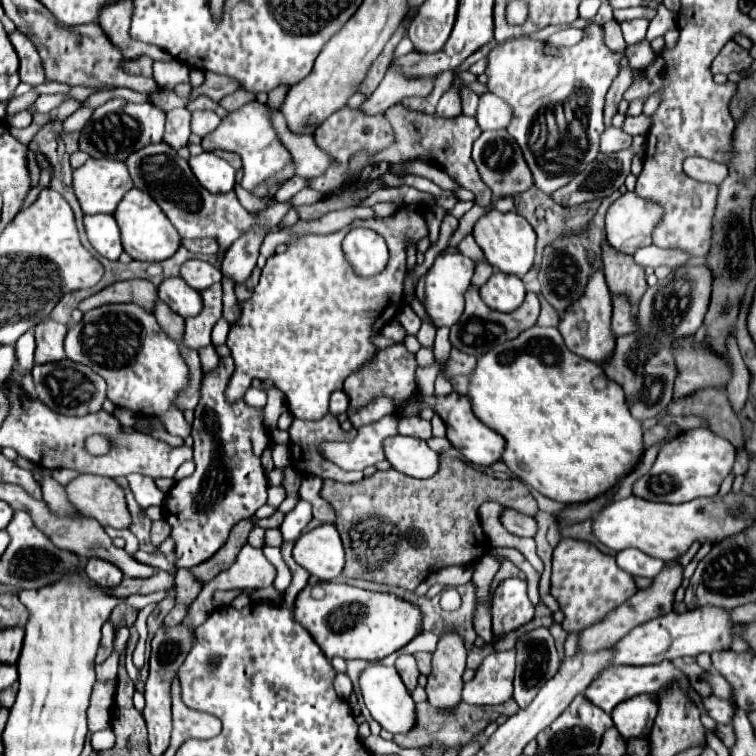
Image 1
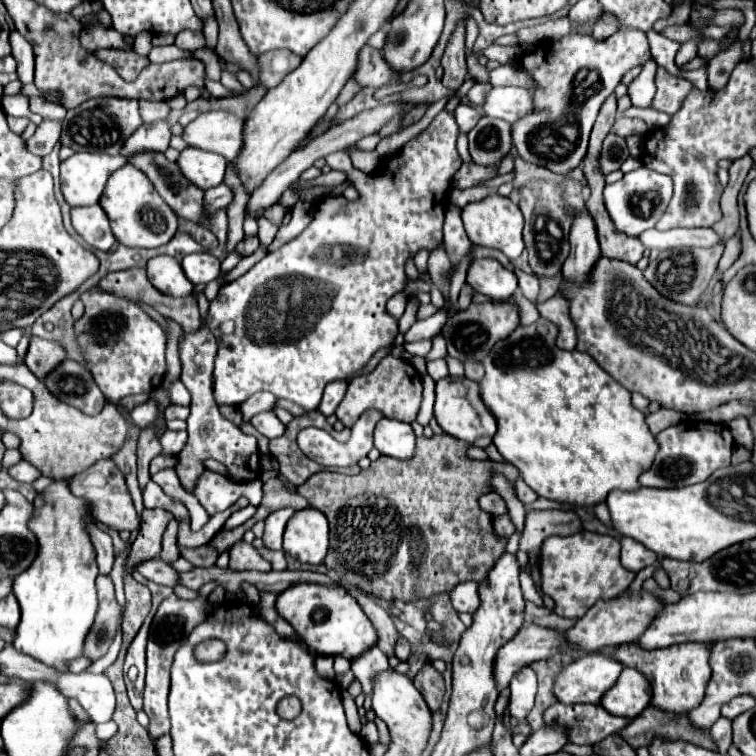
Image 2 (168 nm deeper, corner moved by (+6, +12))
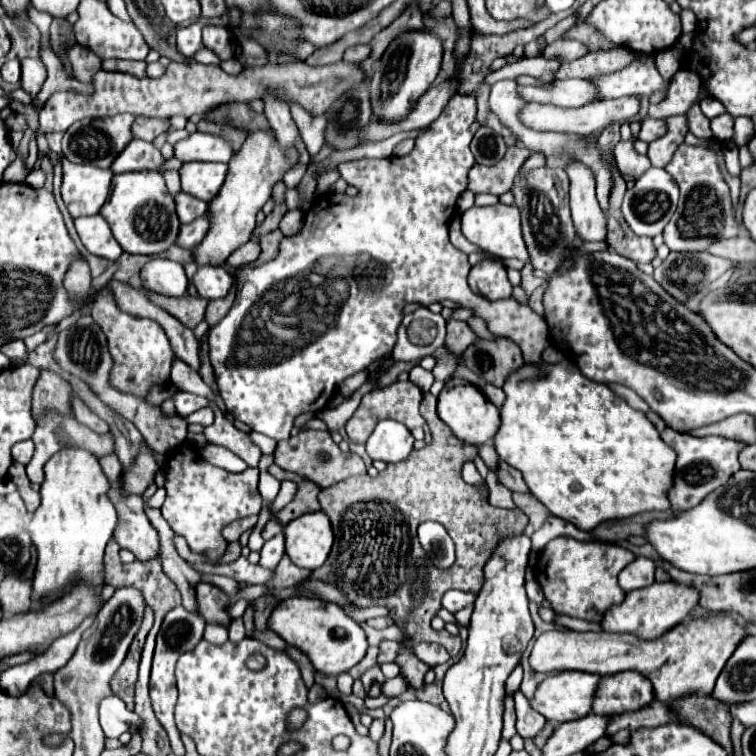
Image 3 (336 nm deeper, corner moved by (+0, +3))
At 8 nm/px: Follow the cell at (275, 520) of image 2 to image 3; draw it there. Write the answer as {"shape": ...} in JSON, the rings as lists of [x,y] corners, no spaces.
{"shape":[[[277,533],[277,537],[269,539],[263,549],[261,549],[261,561],[259,565],[267,567],[267,569],[275,569],[281,561],[281,557],[285,555],[285,535]]]}

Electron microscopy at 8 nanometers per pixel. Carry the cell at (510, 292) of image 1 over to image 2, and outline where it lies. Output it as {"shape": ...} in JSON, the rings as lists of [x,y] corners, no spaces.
{"shape":[[[477,258],[467,270],[467,284],[493,300],[505,300],[517,290],[517,278],[513,270],[503,268],[493,258]]]}

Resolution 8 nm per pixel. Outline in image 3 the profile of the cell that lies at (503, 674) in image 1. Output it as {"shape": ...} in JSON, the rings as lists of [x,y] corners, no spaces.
{"shape":[[[731,617],[689,619],[687,623],[669,629],[669,633],[653,641],[641,641],[631,635],[617,635],[605,631],[577,633],[569,629],[553,629],[535,639],[535,645],[529,655],[529,667],[537,673],[575,669],[597,673],[601,677],[615,675],[621,671],[637,671],[653,683],[657,701],[669,703],[689,693],[711,693],[725,661],[731,657],[743,637],[745,629],[737,625]]]}

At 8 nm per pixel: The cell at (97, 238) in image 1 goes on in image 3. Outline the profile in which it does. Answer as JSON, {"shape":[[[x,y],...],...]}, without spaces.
{"shape":[[[99,213],[91,217],[75,219],[75,227],[77,227],[81,243],[87,247],[89,253],[97,257],[105,257],[109,261],[115,261],[123,253],[121,245],[111,235],[109,223]]]}

